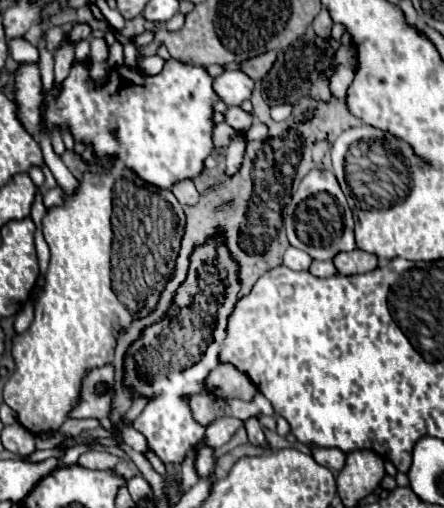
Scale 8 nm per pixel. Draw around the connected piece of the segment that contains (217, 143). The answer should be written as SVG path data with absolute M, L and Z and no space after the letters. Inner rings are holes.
M216 101L216 103L214 103L214 115L212 115L212 121L214 121L214 131L212 131L212 141L214 141L214 147L216 147L218 151L226 149L228 139L236 133L230 125L226 125L226 123L224 123L224 119L222 119L224 109L226 109L226 105L224 105L222 101Z

